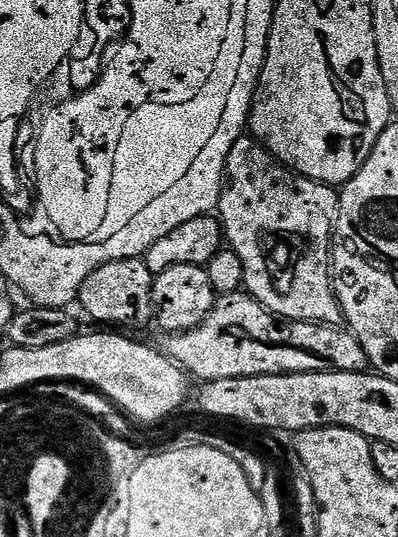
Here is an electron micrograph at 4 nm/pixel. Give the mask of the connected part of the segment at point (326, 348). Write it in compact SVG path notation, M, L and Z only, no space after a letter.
M243 290L219 296L200 327L169 334L167 339L164 354L199 381L291 371L368 371L370 367L364 346L343 326L279 318Z

